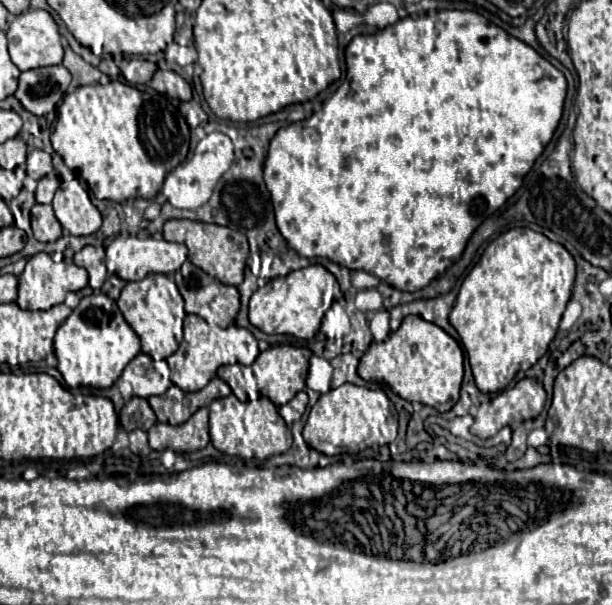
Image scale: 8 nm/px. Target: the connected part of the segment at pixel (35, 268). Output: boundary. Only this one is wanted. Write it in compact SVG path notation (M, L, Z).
M46 252L32 256L26 262L26 268L18 280L18 300L16 304L22 310L48 310L60 302L64 302L68 292L78 292L88 286L88 272L76 264L54 262Z

